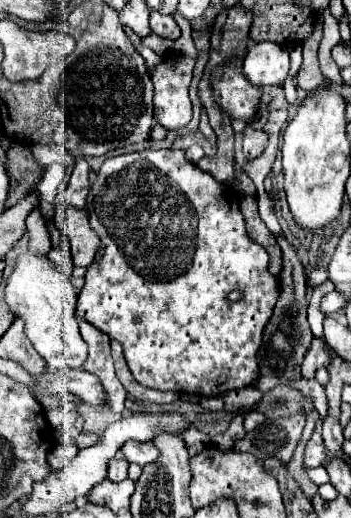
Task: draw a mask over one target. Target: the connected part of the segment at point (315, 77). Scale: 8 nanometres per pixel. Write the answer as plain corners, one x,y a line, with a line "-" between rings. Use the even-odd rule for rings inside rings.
319,17
315,33
303,43
303,63
301,63
301,69
295,77
297,87
307,91
307,93
317,89
323,83
323,73
321,73
319,61
317,61
317,47
321,41
321,23
323,23
323,19

